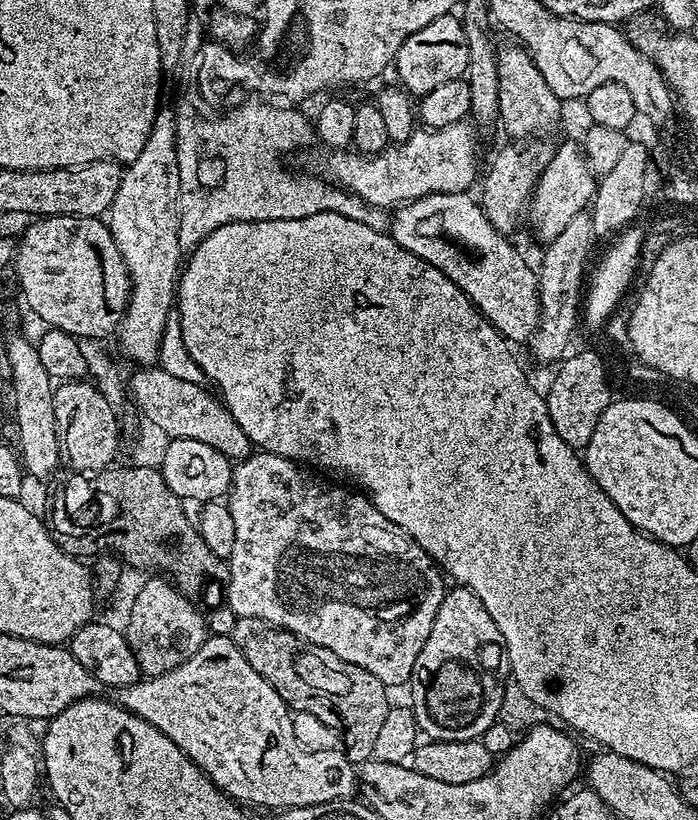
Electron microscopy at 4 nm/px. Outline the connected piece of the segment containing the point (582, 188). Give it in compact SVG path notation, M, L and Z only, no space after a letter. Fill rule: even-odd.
M561 141L550 164L539 176L530 197L530 220L537 238L543 242L557 240L558 234L564 231L574 216L591 203L595 190L596 178L587 164L581 145L577 141Z

